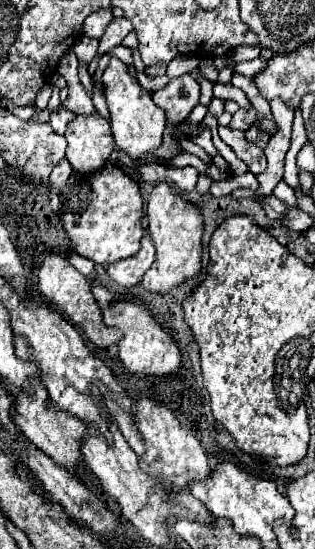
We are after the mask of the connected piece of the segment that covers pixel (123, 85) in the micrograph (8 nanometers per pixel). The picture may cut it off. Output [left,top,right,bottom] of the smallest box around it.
[104,55,166,159]

